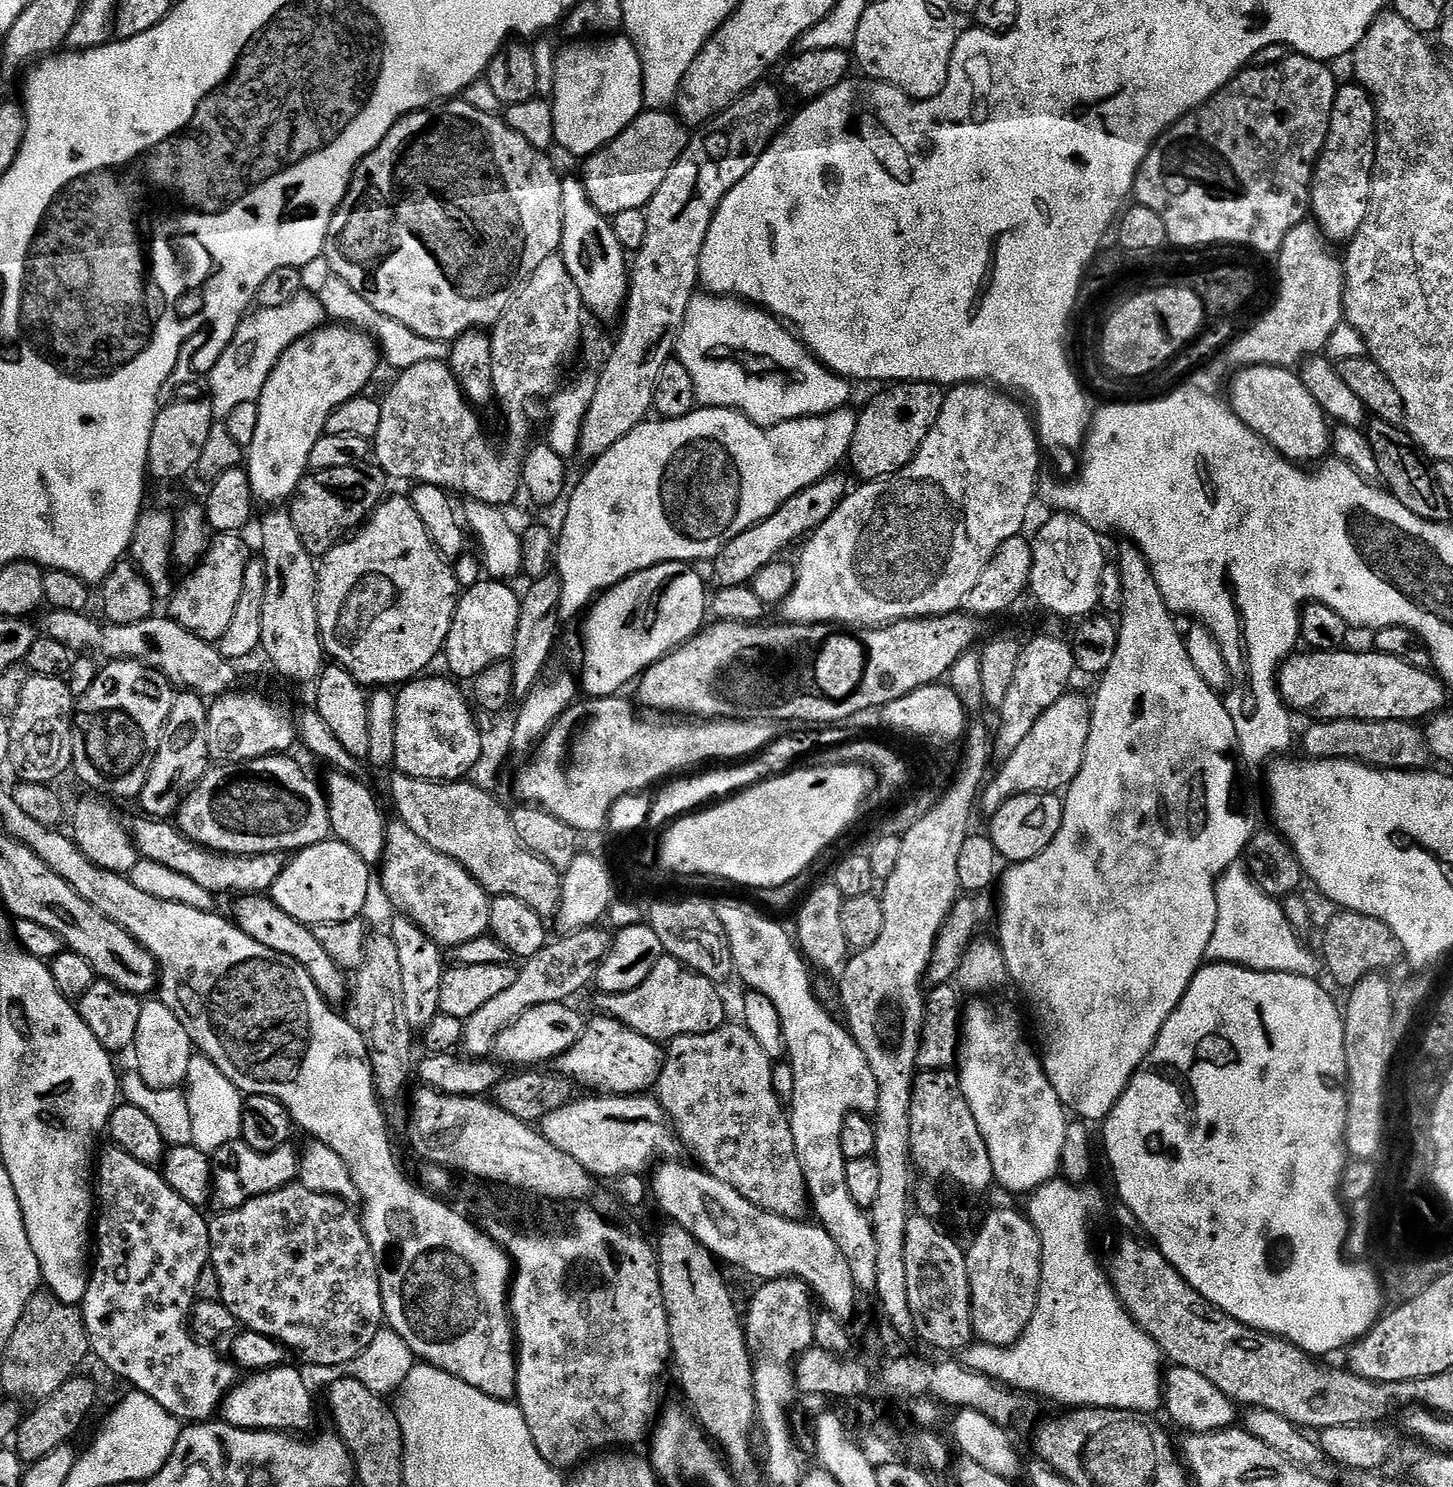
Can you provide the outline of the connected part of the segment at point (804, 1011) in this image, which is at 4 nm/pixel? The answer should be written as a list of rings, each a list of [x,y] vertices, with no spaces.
[[[728,900],[715,901],[716,917],[726,930],[728,945],[732,951],[732,967],[735,975],[741,976],[753,992],[766,994],[770,1002],[774,1002],[774,1010],[778,1010],[778,1018],[784,1031],[784,1047],[786,1060],[792,1065],[794,1072],[794,1092],[790,1099],[790,1119],[794,1146],[798,1154],[798,1162],[802,1166],[804,1181],[814,1201],[814,1212],[817,1212],[819,1223],[832,1232],[834,1242],[842,1254],[848,1259],[850,1270],[854,1274],[857,1285],[861,1289],[871,1289],[876,1285],[876,1267],[878,1266],[878,1246],[874,1242],[874,1230],[869,1213],[850,1198],[850,1190],[846,1190],[846,1174],[844,1164],[838,1162],[838,1141],[840,1127],[850,1112],[875,1113],[878,1106],[878,1082],[866,1062],[866,1054],[858,1046],[851,1032],[843,1023],[832,1020],[832,1016],[816,1001],[812,988],[808,985],[809,965],[806,963],[793,937],[780,924],[775,924],[768,916],[763,916],[756,908],[748,904],[731,904]]]

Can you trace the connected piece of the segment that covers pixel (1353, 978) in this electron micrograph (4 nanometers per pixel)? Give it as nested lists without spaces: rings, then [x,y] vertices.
[[[1347,910],[1335,913],[1337,916],[1328,924],[1324,932],[1324,956],[1322,952],[1322,964],[1328,967],[1328,972],[1344,987],[1350,990],[1364,976],[1388,970],[1395,962],[1396,956],[1401,955],[1400,943],[1396,941],[1396,935],[1384,925],[1378,918],[1370,918],[1366,914],[1358,914]]]

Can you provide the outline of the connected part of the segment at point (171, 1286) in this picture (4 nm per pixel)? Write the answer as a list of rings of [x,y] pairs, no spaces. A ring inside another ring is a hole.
[[[108,1146],[108,1149],[105,1150],[104,1153],[99,1153],[98,1156],[98,1236],[100,1232],[100,1253],[95,1253],[94,1256],[94,1263],[91,1265],[90,1268],[90,1275],[88,1278],[88,1289],[86,1290],[86,1294],[84,1295],[84,1303],[82,1305],[82,1315],[84,1318],[84,1325],[86,1326],[86,1330],[88,1331],[88,1346],[93,1357],[97,1356],[98,1359],[101,1360],[102,1363],[105,1364],[106,1367],[109,1368],[110,1371],[113,1372],[116,1376],[121,1376],[124,1380],[129,1380],[132,1383],[131,1387],[138,1392],[145,1392],[147,1396],[150,1398],[154,1398],[154,1402],[158,1402],[158,1406],[162,1406],[165,1410],[171,1414],[171,1416],[176,1417],[177,1420],[181,1422],[208,1422],[213,1419],[212,1416],[221,1411],[222,1405],[224,1400],[228,1396],[229,1392],[232,1391],[233,1388],[236,1387],[238,1383],[238,1375],[236,1376],[236,1372],[238,1373],[238,1368],[235,1363],[231,1359],[225,1358],[225,1360],[220,1360],[220,1356],[218,1353],[215,1352],[214,1349],[211,1348],[208,1344],[199,1344],[198,1341],[192,1340],[188,1344],[188,1348],[184,1348],[184,1343],[188,1340],[188,1324],[190,1328],[190,1321],[193,1319],[194,1316],[194,1305],[197,1303],[196,1297],[196,1287],[198,1286],[198,1278],[201,1274],[204,1267],[210,1264],[210,1257],[212,1255],[212,1251],[210,1250],[210,1234],[208,1233],[208,1225],[209,1221],[207,1219],[204,1220],[205,1213],[201,1211],[199,1208],[195,1208],[193,1204],[190,1202],[186,1202],[186,1198],[182,1198],[179,1194],[170,1187],[167,1182],[165,1182],[163,1175],[153,1165],[151,1164],[143,1164],[142,1162],[138,1162],[138,1158],[134,1158],[128,1153],[126,1150],[119,1148],[117,1146]]]

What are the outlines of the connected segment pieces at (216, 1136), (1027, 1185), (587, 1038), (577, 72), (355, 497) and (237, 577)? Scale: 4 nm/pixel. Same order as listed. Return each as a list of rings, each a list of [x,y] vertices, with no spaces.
[[[195,1053],[189,1060],[186,1095],[190,1108],[194,1145],[206,1153],[212,1154],[222,1146],[228,1145],[230,1141],[241,1137],[243,1095],[203,1053]]]
[[[976,998],[972,1005],[965,1007],[962,1012],[962,1043],[958,1053],[958,1075],[962,1094],[966,1094],[966,1102],[970,1102],[970,1110],[974,1110],[974,1122],[978,1122],[978,1130],[982,1130],[982,1138],[986,1138],[986,1150],[990,1150],[990,1162],[992,1163],[992,1175],[997,1185],[1001,1184],[1008,1192],[1024,1192],[1031,1194],[1040,1188],[1048,1180],[1057,1179],[1061,1171],[1060,1159],[1062,1158],[1063,1147],[1069,1139],[1068,1128],[1070,1119],[1069,1113],[1064,1107],[1064,1103],[1058,1098],[1054,1086],[1050,1082],[1048,1075],[1044,1073],[1044,1066],[1041,1057],[1034,1049],[1028,1045],[1028,1040],[1024,1037],[1024,1032],[1020,1029],[1020,1020],[1016,1016],[1011,1016],[1008,1012],[999,1012],[992,1004],[987,1004],[987,999]]]
[[[603,1014],[593,1015],[593,1020],[589,1019],[584,1025],[584,1033],[578,1038],[578,1042],[570,1050],[566,1050],[562,1055],[556,1057],[554,1061],[555,1071],[561,1076],[567,1076],[573,1081],[585,1084],[600,1094],[611,1094],[614,1096],[639,1096],[653,1091],[660,1083],[660,1075],[664,1069],[665,1049],[659,1043],[618,1022],[613,1016]]]
[[[613,34],[607,38],[576,38],[564,49],[556,52],[554,90],[550,97],[554,114],[556,144],[579,158],[587,158],[599,148],[604,148],[622,130],[636,120],[644,106],[644,62],[631,40],[624,34]]]
[[[372,462],[363,466],[342,466],[342,470],[309,471],[296,488],[296,493],[290,497],[294,530],[298,530],[302,546],[306,546],[312,557],[324,557],[334,545],[355,533],[372,515],[372,511],[385,499],[388,484],[389,477]]]
[[[222,532],[211,537],[203,560],[187,573],[170,601],[171,619],[190,630],[198,638],[219,642],[234,619],[238,598],[242,598],[242,578],[250,559],[248,544],[239,532]]]

